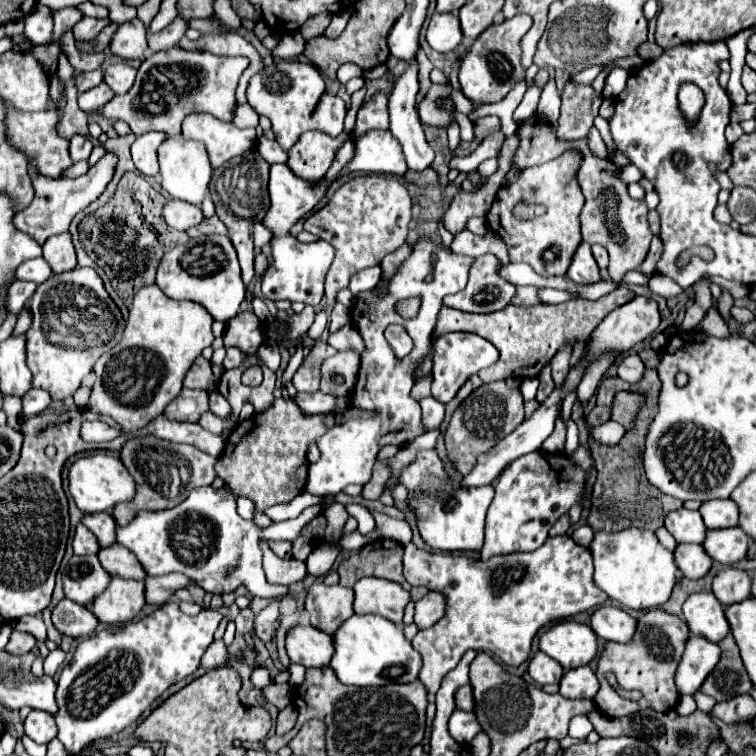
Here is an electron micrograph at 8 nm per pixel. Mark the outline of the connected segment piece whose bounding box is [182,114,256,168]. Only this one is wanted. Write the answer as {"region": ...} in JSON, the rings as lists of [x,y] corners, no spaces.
{"region":[[[190,114],[182,122],[182,134],[190,140],[204,142],[212,168],[222,166],[234,156],[242,156],[256,146],[256,130],[240,130],[210,114]]]}

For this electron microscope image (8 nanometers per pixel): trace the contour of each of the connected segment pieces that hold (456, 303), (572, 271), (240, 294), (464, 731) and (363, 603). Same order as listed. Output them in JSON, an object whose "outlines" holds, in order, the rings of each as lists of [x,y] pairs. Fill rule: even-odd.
{"outlines":[[[[494,254],[476,258],[468,284],[462,292],[446,296],[444,304],[462,312],[496,312],[510,304],[516,286],[500,276],[500,260]]],[[[582,242],[576,250],[576,254],[572,256],[572,264],[566,272],[566,276],[578,284],[592,284],[596,280],[600,280],[600,274],[598,274],[598,264],[590,252],[590,244]]],[[[214,236],[214,238],[216,238],[214,242],[222,248],[222,252],[226,252],[226,264],[218,272],[214,272],[214,276],[198,278],[198,276],[186,276],[186,272],[182,272],[180,258],[182,258],[182,252],[186,252],[186,248],[188,248],[188,244],[184,244],[184,246],[172,248],[170,252],[166,252],[162,256],[158,272],[156,272],[156,286],[172,300],[190,300],[190,302],[204,306],[216,322],[228,322],[230,318],[234,318],[238,314],[238,306],[246,296],[246,286],[244,286],[242,276],[240,276],[234,246],[230,244],[230,240],[226,236]]],[[[454,710],[448,722],[448,732],[454,736],[454,740],[458,740],[458,744],[470,744],[472,738],[480,732],[480,724],[474,720],[472,712]]],[[[362,578],[352,590],[356,614],[380,614],[398,626],[402,624],[404,606],[410,602],[410,592],[400,584],[382,578]]]]}

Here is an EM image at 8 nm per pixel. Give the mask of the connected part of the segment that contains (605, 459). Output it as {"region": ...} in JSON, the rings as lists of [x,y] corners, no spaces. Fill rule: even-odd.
{"region":[[[646,368],[642,380],[636,384],[628,384],[628,382],[618,380],[618,378],[606,378],[598,386],[598,392],[596,392],[598,400],[596,400],[594,410],[586,416],[586,424],[598,424],[600,426],[600,424],[608,422],[610,412],[612,412],[614,394],[620,390],[638,392],[646,400],[644,400],[644,406],[640,408],[640,412],[636,414],[634,428],[626,430],[624,438],[616,446],[602,446],[602,444],[588,440],[594,462],[596,462],[596,470],[598,470],[598,480],[596,480],[594,490],[592,490],[592,498],[590,498],[592,506],[590,506],[590,514],[588,514],[588,526],[592,526],[592,530],[618,532],[618,530],[634,526],[634,528],[644,528],[644,530],[654,532],[660,526],[664,526],[664,516],[668,512],[682,508],[680,500],[674,500],[672,496],[662,496],[662,492],[658,492],[654,486],[650,486],[646,482],[646,478],[642,476],[642,444],[646,438],[646,428],[648,428],[648,424],[656,412],[658,388],[660,388],[660,380],[658,380],[658,374],[654,372],[654,368]]]}

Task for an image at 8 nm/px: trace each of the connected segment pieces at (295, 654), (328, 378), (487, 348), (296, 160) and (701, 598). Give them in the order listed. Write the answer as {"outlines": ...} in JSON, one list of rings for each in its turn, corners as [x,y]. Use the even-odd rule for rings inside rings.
{"outlines":[[[[296,624],[286,632],[286,652],[294,664],[324,668],[330,664],[334,646],[330,644],[330,636],[322,634],[322,630],[310,624]]],[[[340,350],[322,364],[320,390],[332,396],[348,396],[356,384],[360,354],[356,350]]],[[[450,332],[440,336],[434,342],[434,354],[432,354],[432,374],[434,374],[434,382],[432,382],[432,396],[446,404],[450,402],[458,388],[478,370],[494,364],[498,360],[498,350],[484,338],[474,336],[474,334],[464,334],[464,332]]],[[[304,132],[294,148],[288,150],[288,166],[296,176],[306,180],[320,180],[336,158],[342,144],[350,140],[350,134],[342,132],[332,138],[324,132]]],[[[712,592],[690,594],[682,606],[682,616],[690,628],[690,634],[702,636],[710,642],[718,642],[730,632],[724,606]]]]}

